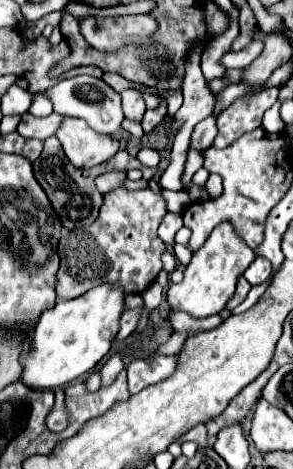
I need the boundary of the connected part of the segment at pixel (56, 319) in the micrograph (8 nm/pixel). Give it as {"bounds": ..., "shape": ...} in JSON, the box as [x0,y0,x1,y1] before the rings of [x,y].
{"bounds":[21,283,125,389],"shape":[[[101,283],[81,297],[59,301],[53,309],[43,311],[35,325],[31,347],[21,353],[21,381],[31,389],[53,389],[91,371],[111,349],[123,311],[125,293],[121,287],[109,283]]]}

